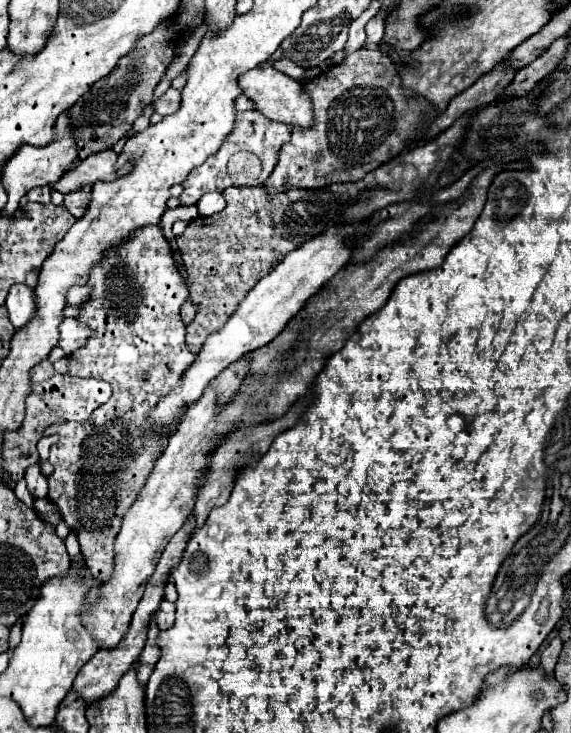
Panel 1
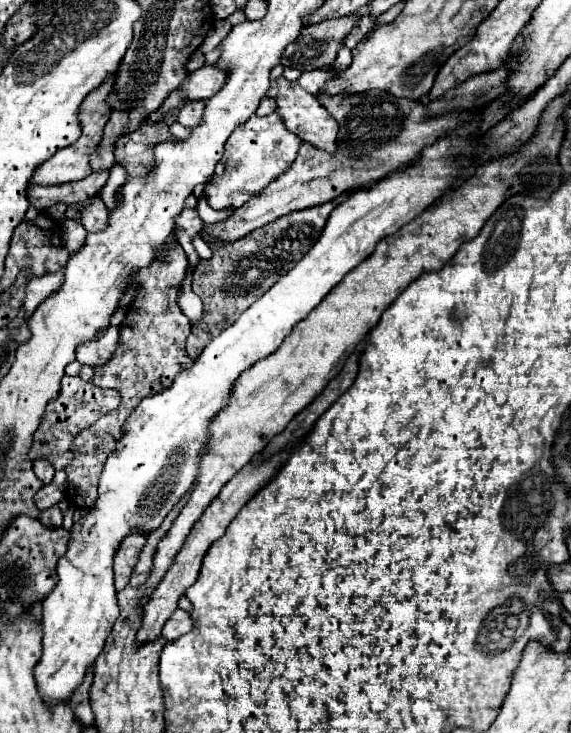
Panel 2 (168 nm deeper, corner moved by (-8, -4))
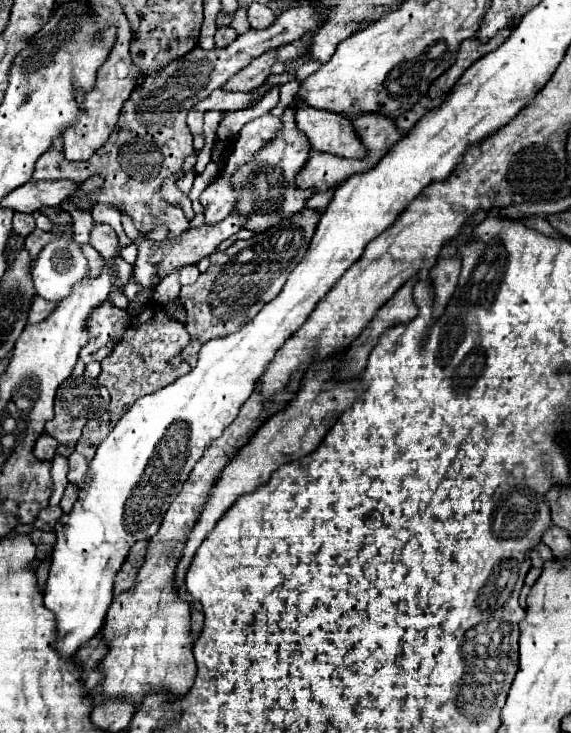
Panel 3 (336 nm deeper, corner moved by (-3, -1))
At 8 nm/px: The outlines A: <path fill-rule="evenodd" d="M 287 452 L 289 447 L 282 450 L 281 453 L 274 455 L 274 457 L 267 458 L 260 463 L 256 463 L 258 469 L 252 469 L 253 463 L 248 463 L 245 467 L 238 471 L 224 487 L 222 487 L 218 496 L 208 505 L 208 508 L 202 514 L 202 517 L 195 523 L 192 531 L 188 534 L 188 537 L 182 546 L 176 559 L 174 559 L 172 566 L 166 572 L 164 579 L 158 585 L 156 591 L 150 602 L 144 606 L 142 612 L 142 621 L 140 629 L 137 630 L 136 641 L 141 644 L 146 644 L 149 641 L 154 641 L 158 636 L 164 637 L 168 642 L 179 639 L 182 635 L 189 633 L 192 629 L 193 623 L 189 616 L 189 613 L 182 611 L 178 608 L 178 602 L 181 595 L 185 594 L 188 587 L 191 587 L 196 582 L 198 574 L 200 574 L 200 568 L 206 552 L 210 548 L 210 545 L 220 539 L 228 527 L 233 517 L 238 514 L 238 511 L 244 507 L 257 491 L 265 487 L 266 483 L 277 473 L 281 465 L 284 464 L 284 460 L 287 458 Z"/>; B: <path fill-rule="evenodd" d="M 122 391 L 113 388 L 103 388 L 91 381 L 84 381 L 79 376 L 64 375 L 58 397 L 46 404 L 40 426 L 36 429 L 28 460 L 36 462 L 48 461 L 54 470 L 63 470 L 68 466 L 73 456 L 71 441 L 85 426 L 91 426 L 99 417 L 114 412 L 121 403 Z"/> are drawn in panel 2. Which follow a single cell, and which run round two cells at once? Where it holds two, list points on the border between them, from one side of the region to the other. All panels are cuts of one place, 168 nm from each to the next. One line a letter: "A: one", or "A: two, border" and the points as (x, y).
A: two, border (178, 608), (165, 621), (161, 628), (161, 635)
B: one

